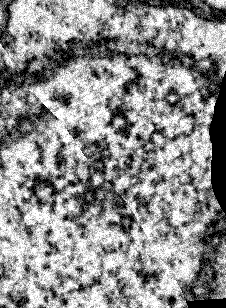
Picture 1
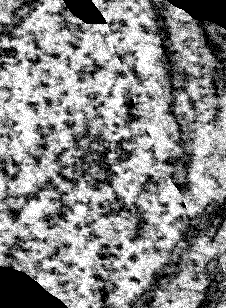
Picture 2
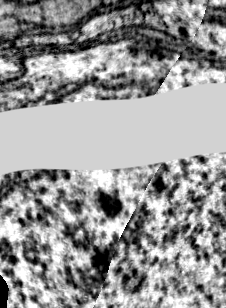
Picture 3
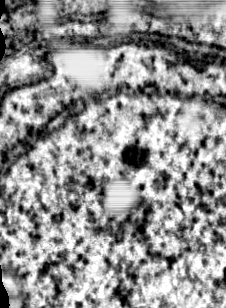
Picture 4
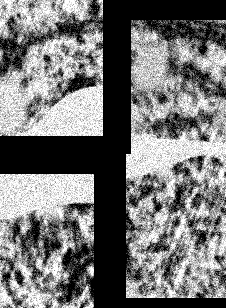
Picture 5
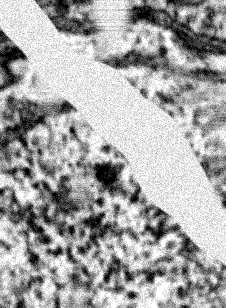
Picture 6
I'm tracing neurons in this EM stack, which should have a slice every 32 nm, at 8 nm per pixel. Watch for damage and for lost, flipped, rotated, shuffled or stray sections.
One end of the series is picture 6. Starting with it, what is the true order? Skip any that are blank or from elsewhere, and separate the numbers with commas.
6, 5, 4, 3, 2, 1

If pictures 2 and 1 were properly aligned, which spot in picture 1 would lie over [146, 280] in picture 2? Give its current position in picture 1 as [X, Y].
[174, 63]

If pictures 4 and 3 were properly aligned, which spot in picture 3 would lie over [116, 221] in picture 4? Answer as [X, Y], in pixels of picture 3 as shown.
[90, 274]

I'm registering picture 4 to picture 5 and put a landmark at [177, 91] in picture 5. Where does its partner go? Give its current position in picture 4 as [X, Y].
[204, 113]

